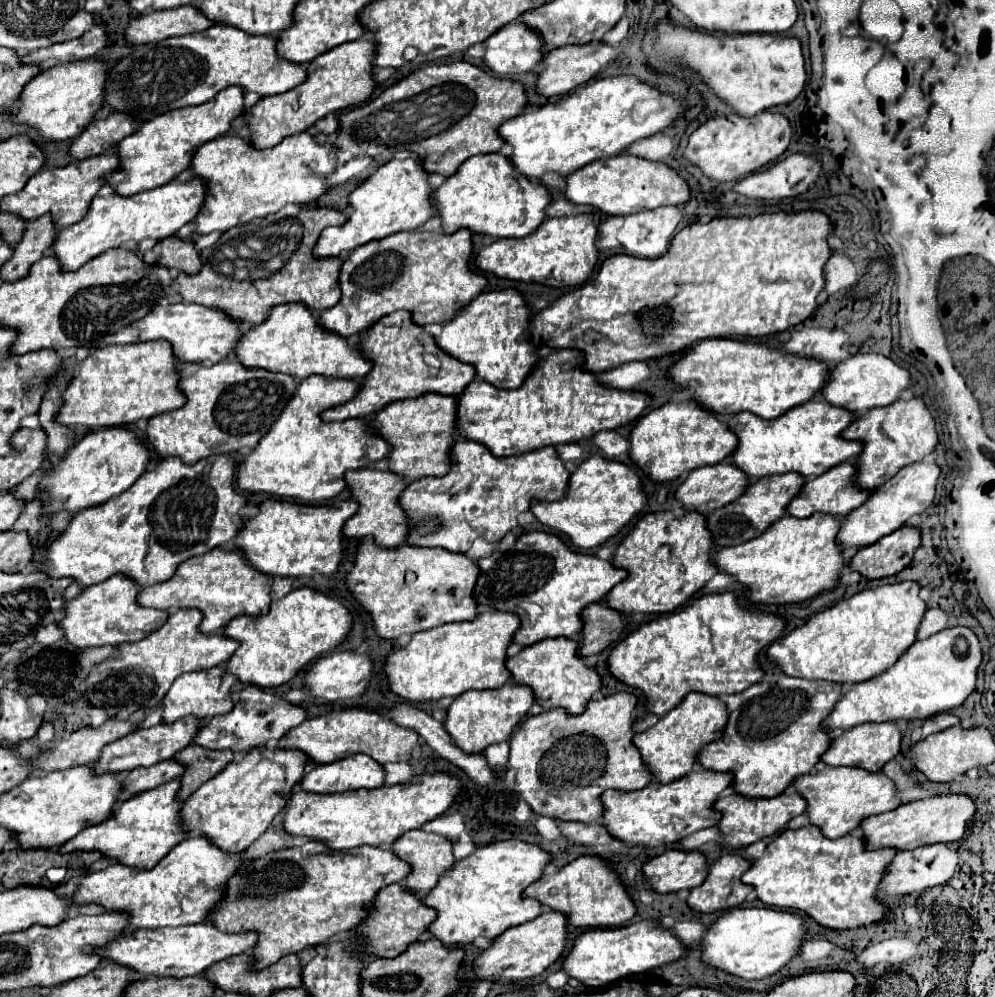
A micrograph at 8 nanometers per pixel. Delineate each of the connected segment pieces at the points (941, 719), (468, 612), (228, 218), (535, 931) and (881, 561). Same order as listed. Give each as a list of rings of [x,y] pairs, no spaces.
[[[938,713],[938,715],[934,715],[934,717],[928,717],[926,721],[924,721],[924,725],[922,725],[922,739],[926,739],[928,735],[932,735],[932,733],[938,733],[938,731],[942,731],[942,729],[948,729],[948,727],[952,727],[952,725],[958,725],[960,723],[960,719],[958,717],[954,717],[952,713]]]
[[[364,539],[346,583],[362,607],[370,611],[376,633],[384,639],[398,639],[400,635],[428,631],[444,623],[476,619],[474,589],[480,575],[478,563],[466,553],[416,545],[382,547],[374,539]]]
[[[302,131],[284,139],[270,149],[256,149],[254,143],[238,135],[222,135],[196,151],[192,171],[208,181],[208,199],[194,219],[196,233],[206,235],[212,231],[228,231],[252,219],[264,219],[278,213],[288,203],[310,203],[326,195],[332,185],[326,179],[336,173],[338,159],[332,157],[338,149],[326,147],[314,133]]]
[[[548,909],[536,919],[510,927],[500,937],[494,939],[494,943],[484,949],[484,953],[474,961],[474,971],[480,979],[494,977],[496,981],[522,981],[528,977],[542,975],[552,963],[562,959],[564,955],[564,943],[568,939],[568,915]]]
[[[900,527],[898,531],[882,537],[880,541],[862,547],[850,561],[854,571],[860,571],[868,579],[882,579],[902,571],[920,547],[918,527]]]

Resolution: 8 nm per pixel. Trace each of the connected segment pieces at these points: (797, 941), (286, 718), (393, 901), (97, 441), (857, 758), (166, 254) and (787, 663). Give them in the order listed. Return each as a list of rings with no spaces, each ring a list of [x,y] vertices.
[[[772,907],[730,909],[704,935],[702,961],[744,979],[764,979],[788,965],[806,941],[808,919],[798,911],[780,911]]]
[[[246,685],[238,697],[234,699],[234,709],[226,715],[214,717],[204,729],[200,729],[198,739],[194,743],[208,747],[208,749],[232,749],[236,753],[246,753],[256,745],[264,743],[274,743],[280,737],[284,737],[292,727],[300,725],[306,719],[306,709],[300,705],[292,705],[262,687],[256,685]]]
[[[392,883],[392,887],[386,887],[380,893],[380,899],[376,899],[376,911],[372,911],[372,919],[364,921],[364,925],[358,929],[358,935],[366,939],[368,953],[372,957],[396,957],[430,929],[436,915],[436,909],[428,907],[422,895],[412,893],[408,887],[400,883]]]
[[[106,427],[88,433],[80,443],[76,443],[68,455],[56,465],[50,467],[42,477],[42,495],[54,497],[44,513],[70,511],[78,513],[82,509],[106,503],[112,497],[118,497],[134,485],[134,481],[146,471],[150,463],[150,449],[144,439],[126,427]]]
[[[884,721],[884,723],[864,723],[860,727],[848,729],[832,739],[830,751],[822,755],[822,761],[832,767],[862,767],[866,771],[880,771],[886,761],[898,755],[900,751],[900,741],[902,741],[902,731],[894,721]]]
[[[178,235],[160,239],[154,245],[154,249],[144,253],[144,261],[146,263],[164,263],[166,267],[180,269],[186,273],[196,273],[204,265],[194,241],[182,239]]]
[[[902,581],[878,589],[860,591],[854,597],[812,615],[802,627],[796,627],[780,641],[776,639],[768,647],[766,655],[774,665],[778,665],[778,669],[782,669],[786,675],[792,677],[826,679],[834,683],[860,683],[868,677],[880,675],[886,669],[890,669],[892,663],[896,663],[900,655],[904,655],[904,651],[908,651],[908,647],[912,647],[912,643],[916,643],[918,639],[918,627],[928,609],[926,601],[922,601],[918,593],[920,593],[920,583],[916,581]]]

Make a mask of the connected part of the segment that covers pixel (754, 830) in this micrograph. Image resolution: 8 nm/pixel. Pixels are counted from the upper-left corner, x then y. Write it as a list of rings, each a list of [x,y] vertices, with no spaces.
[[[730,789],[730,793],[724,793],[716,801],[716,809],[724,813],[724,817],[718,823],[718,827],[724,835],[724,845],[732,847],[732,849],[738,849],[738,847],[746,847],[746,845],[750,845],[750,843],[754,843],[762,837],[770,837],[770,835],[782,831],[792,817],[804,813],[806,807],[808,807],[808,803],[804,801],[804,797],[796,795],[796,793],[784,793],[784,795],[778,795],[778,797],[750,799],[750,797],[744,797],[744,795]]]

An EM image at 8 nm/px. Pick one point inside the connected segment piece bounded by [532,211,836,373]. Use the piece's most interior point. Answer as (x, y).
(731, 277)

